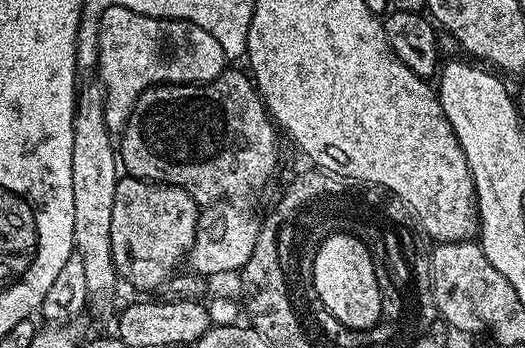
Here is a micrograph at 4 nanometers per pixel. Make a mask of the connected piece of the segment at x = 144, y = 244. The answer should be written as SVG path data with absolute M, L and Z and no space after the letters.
M120 177L116 180L116 188L114 189L114 213L110 217L110 249L114 257L114 265L116 266L116 274L121 280L128 279L128 283L132 287L137 287L140 291L156 291L165 286L177 274L179 263L185 262L188 250L194 245L194 237L196 236L196 222L200 220L201 208L194 201L194 197L190 197L190 193L186 193L181 187L171 187L169 183L150 183L146 179L133 179L131 177Z

